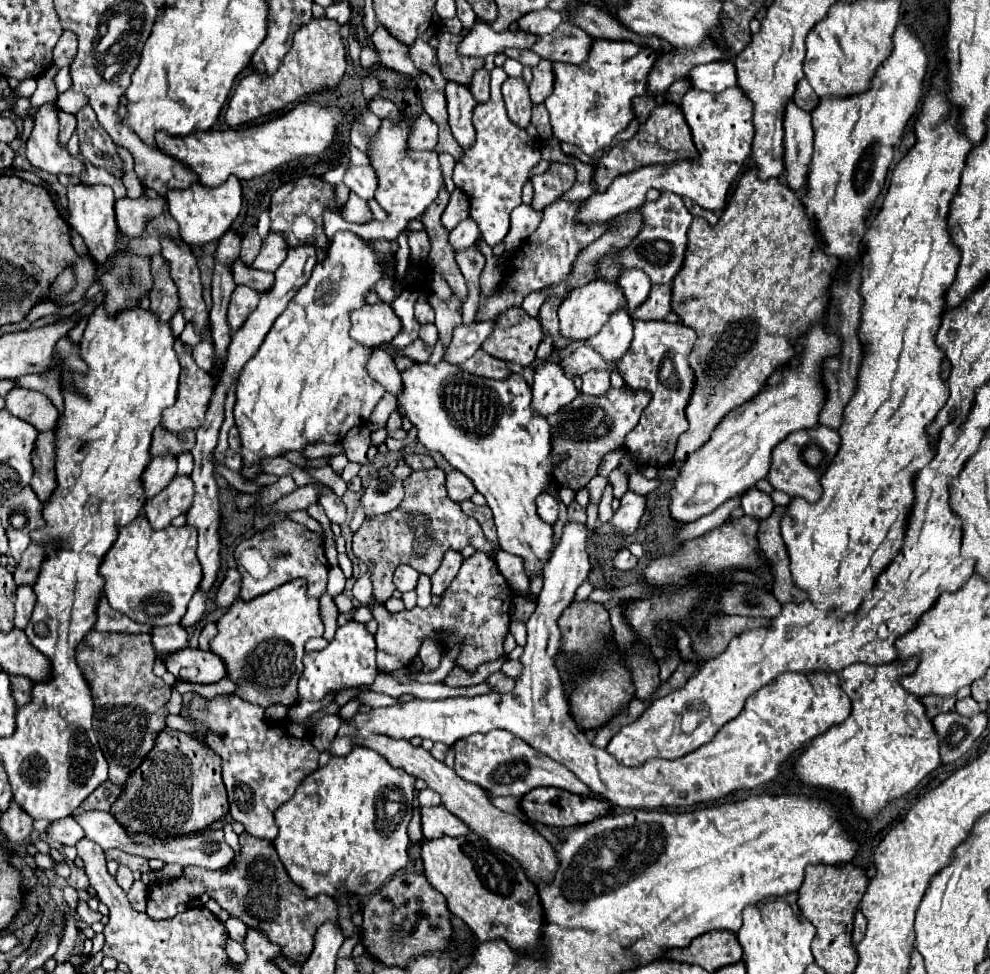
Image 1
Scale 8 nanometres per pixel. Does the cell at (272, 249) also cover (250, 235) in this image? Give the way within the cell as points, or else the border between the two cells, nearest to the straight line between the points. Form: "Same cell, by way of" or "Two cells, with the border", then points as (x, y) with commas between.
Two cells, with the border (250, 266), (251, 262), (255, 260), (257, 254), (259, 254), (259, 252), (261, 251), (263, 240)

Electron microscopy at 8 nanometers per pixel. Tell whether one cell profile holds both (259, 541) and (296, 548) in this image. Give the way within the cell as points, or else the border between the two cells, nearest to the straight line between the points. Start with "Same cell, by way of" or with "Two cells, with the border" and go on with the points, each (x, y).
Same cell, by way of (280, 543)

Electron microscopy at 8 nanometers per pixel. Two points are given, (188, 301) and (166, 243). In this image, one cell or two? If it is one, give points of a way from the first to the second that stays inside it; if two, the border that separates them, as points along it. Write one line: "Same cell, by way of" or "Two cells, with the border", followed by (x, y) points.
Same cell, by way of (184, 281), (176, 264)

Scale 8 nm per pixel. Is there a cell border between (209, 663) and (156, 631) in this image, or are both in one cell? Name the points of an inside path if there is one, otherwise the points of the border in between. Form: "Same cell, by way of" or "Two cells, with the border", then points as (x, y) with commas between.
Two cells, with the border (158, 655), (166, 656), (168, 655), (168, 653), (180, 650), (181, 648), (186, 648), (188, 645)

